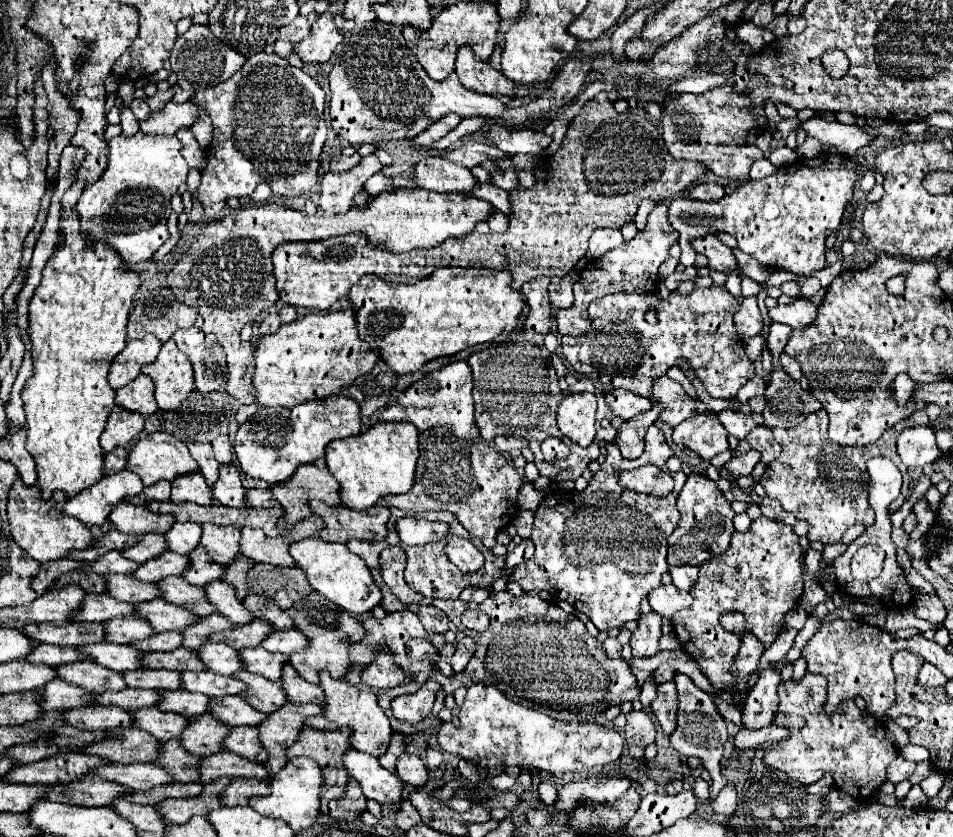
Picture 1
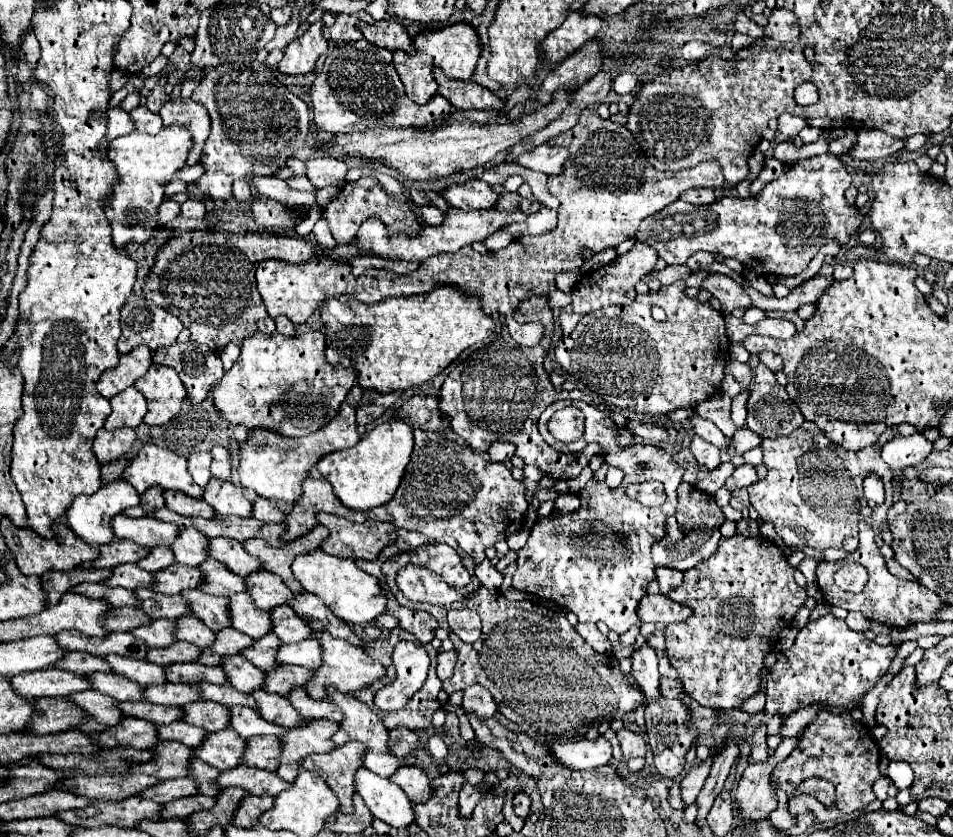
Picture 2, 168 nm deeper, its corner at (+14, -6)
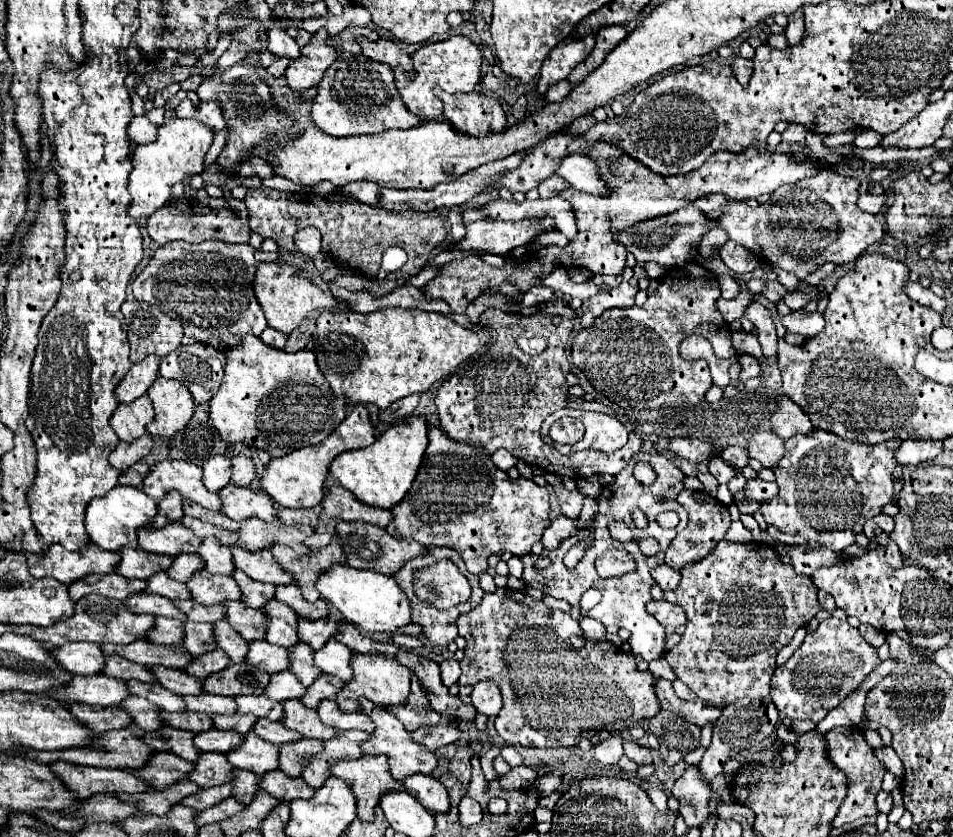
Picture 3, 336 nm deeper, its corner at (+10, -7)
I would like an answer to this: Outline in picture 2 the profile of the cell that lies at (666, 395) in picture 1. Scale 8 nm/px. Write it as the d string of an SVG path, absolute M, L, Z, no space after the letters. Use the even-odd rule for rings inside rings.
M693 414L691 422L693 422L693 428L695 428L695 434L701 436L703 440L707 440L709 444L713 444L717 448L725 448L727 446L727 440L725 440L723 432L711 420L705 420L705 418Z

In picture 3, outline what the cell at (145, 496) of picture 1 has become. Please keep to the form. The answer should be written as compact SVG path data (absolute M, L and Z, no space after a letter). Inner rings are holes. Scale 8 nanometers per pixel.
M169 491L169 495L165 495L159 505L157 505L157 515L151 519L151 527L153 529L159 529L159 527L165 527L167 523L173 523L173 521L179 521L183 517L183 511L181 511L181 495L177 491Z

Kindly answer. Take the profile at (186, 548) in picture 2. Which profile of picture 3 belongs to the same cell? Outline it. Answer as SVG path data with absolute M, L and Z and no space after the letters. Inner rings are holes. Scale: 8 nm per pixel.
M209 535L201 541L197 555L203 559L203 565L209 573L223 573L229 575L229 571L233 571L233 555L229 551L229 547L221 545L217 537Z

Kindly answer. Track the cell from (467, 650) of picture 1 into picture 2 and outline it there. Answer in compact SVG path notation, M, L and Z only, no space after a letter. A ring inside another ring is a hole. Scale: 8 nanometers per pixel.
M455 650L439 652L439 658L437 658L437 676L439 676L441 680L451 678L453 668L455 668L455 662L457 662L457 652L455 652Z

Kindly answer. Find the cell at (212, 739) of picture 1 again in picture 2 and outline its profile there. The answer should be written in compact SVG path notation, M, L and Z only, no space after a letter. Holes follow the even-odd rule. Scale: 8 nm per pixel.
M225 728L209 734L205 742L199 748L195 748L195 754L207 764L219 770L227 770L243 762L245 746L247 746L247 740L243 740L235 730Z

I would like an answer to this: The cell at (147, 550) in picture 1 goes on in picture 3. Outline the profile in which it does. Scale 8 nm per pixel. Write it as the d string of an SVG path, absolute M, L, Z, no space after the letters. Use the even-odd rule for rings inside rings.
M183 553L183 555L173 557L173 563L171 563L171 567L169 567L165 573L167 573L171 579L183 583L185 579L189 579L189 575L193 575L193 573L199 571L199 569L203 569L201 559L199 559L195 553Z

